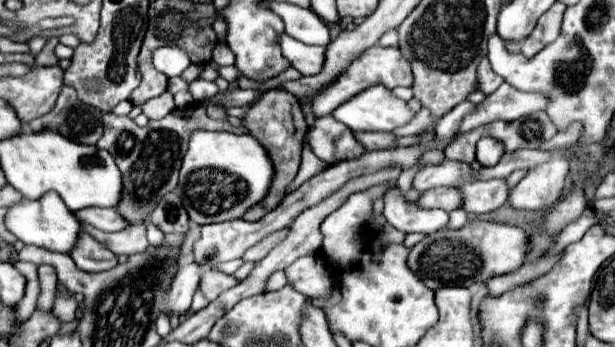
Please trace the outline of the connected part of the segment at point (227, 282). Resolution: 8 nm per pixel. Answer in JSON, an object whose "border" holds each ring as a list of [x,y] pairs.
{"border":[[[205,270],[201,276],[201,284],[199,290],[203,292],[203,296],[213,302],[221,292],[233,288],[235,284],[239,284],[241,280],[237,280],[233,274],[223,274],[217,270]]]}

